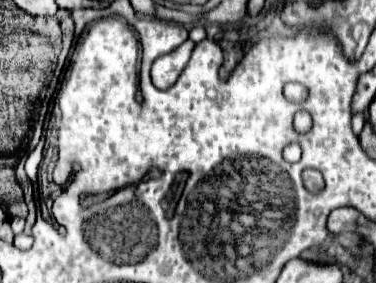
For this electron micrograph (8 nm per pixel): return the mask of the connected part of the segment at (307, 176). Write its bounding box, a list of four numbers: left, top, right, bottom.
[303,168,325,194]

